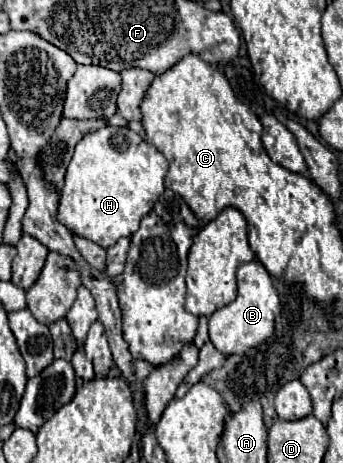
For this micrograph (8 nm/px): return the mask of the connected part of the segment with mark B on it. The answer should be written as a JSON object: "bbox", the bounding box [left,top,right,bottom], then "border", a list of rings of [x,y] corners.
{"bbox":[209,261,281,355],"border":[[[261,261],[243,263],[237,271],[239,295],[233,303],[217,309],[209,319],[209,337],[211,343],[223,355],[243,355],[251,347],[263,343],[273,335],[273,323],[281,312],[281,303],[277,289],[273,287],[273,279]]]}

